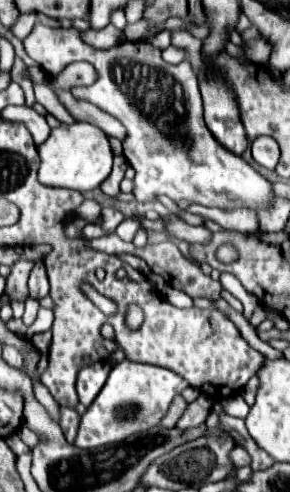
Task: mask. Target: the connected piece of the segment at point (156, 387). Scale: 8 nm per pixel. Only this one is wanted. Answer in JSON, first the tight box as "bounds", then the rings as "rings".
{"bounds":[74,359,188,449],"rings":[[[128,359],[116,363],[106,385],[102,387],[102,391],[98,393],[86,415],[82,415],[74,445],[80,449],[92,449],[106,443],[118,443],[134,433],[148,431],[150,427],[160,423],[174,395],[182,393],[182,389],[186,387],[188,383],[170,369],[146,363],[134,363]]]}

